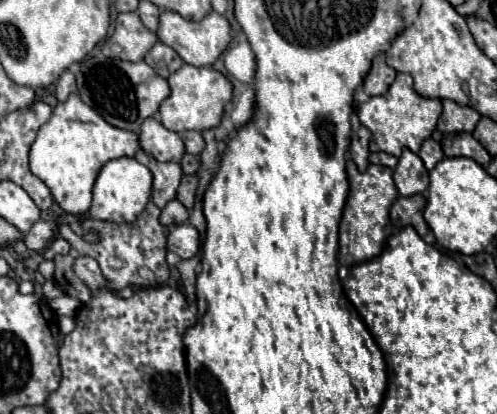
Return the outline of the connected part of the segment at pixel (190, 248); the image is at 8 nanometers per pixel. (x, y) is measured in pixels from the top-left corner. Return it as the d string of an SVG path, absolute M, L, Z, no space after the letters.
M191 223L171 227L167 249L177 253L181 259L191 259L199 251L199 231Z

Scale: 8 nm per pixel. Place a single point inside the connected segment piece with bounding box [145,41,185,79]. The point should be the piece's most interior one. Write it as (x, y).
(163, 59)

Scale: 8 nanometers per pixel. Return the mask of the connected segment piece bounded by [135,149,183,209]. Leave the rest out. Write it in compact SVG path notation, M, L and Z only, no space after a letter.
M139 149L135 153L135 159L139 163L143 163L145 167L149 167L149 171L153 173L153 203L159 205L159 209L163 209L171 199L175 199L177 187L181 183L183 177L183 169L179 163L161 163L157 159L153 159L151 155L147 155L143 149Z

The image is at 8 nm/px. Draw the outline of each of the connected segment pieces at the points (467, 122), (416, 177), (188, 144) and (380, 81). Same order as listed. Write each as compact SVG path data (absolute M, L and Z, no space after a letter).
M445 99L443 101L443 113L439 117L437 129L443 131L443 133L453 133L453 131L471 133L479 119L481 119L481 115L473 107L463 107L455 101Z
M403 149L403 155L399 157L399 163L393 171L395 187L403 197L423 193L429 187L429 171L425 169L419 155L415 155L409 149Z
M183 131L181 137L183 137L187 153L199 155L205 149L205 139L203 139L203 135L199 131Z
M375 57L373 59L373 65L371 65L371 71L365 75L363 79L363 91L367 95L383 95L389 85L393 83L395 79L395 69L391 69L387 63L385 63L385 57Z

